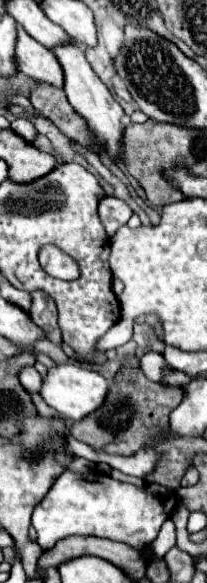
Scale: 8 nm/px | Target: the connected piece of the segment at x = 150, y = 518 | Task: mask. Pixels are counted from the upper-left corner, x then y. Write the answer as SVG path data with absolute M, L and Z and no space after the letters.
M63 472L47 496L37 504L33 512L33 528L37 530L37 542L43 550L53 548L57 540L73 534L99 536L129 544L133 548L145 548L157 538L161 524L171 516L175 506L177 496L173 490L159 484L135 488L101 472L89 472L85 476Z

